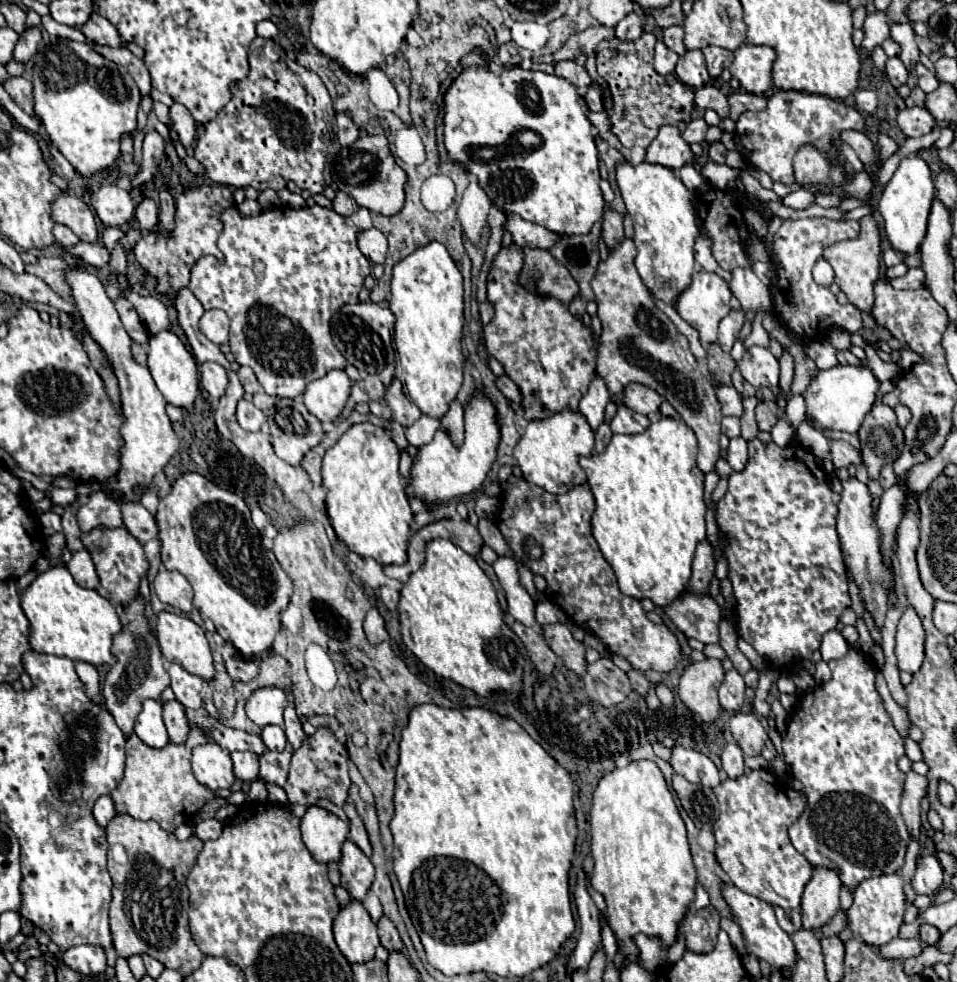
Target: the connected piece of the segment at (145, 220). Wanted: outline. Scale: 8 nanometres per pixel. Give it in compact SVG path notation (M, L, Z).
M144 198L136 206L136 220L142 230L152 230L158 224L158 204L150 198Z

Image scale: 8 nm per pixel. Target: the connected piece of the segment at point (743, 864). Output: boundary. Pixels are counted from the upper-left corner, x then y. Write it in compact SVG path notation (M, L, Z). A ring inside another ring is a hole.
M754 770L736 780L722 780L714 788L720 802L720 818L714 824L716 858L732 884L768 904L800 908L802 890L812 876L812 864L790 844L788 822L796 822L806 800L802 792L788 788L770 770Z

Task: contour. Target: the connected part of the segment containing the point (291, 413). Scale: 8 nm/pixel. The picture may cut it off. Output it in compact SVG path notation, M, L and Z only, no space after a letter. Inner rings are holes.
M300 398L278 400L270 410L268 424L276 456L292 466L298 466L304 454L324 436L320 420L306 410Z

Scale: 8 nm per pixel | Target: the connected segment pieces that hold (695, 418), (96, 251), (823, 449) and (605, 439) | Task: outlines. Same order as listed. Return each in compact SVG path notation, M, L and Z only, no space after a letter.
M624 240L604 262L600 262L598 272L590 282L596 294L598 318L602 320L596 374L606 382L606 388L612 396L624 392L630 382L640 382L652 390L658 390L678 410L680 418L694 430L698 438L698 468L702 472L710 472L720 458L718 438L722 420L712 376L690 352L686 336L664 312L654 306L648 288L636 272L634 256L634 242Z
M80 242L78 246L70 248L70 254L80 256L86 264L92 264L96 268L104 268L110 262L110 252L102 242L98 242L98 246L90 246L86 242Z
M802 422L798 426L798 440L802 442L802 446L806 446L810 452L814 452L814 456L818 458L820 466L824 468L824 472L830 474L834 466L832 466L832 460L830 460L830 444L824 438L824 434L818 432L816 428L812 428L810 424Z
M604 422L598 430L596 430L596 452L604 452L604 448L610 444L610 438L612 438L612 432L610 432L610 426Z

